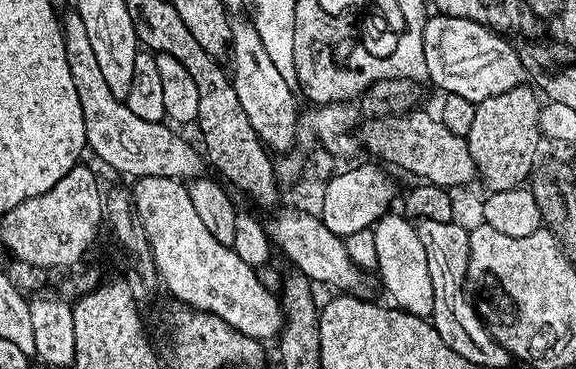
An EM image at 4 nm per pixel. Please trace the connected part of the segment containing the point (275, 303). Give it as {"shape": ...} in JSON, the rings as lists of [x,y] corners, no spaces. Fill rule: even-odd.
{"shape":[[[144,177],[133,184],[132,192],[135,213],[150,242],[161,286],[170,290],[177,302],[219,315],[234,331],[253,339],[273,340],[282,329],[279,296],[264,289],[257,280],[257,270],[244,265],[233,247],[220,245],[208,233],[192,205],[189,186],[172,177]]]}

